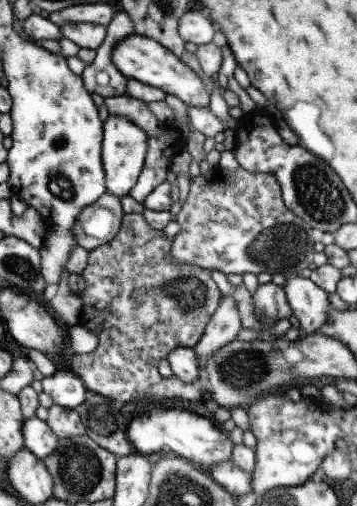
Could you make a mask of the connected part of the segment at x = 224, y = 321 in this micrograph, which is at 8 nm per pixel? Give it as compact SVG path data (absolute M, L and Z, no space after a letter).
M220 294L217 306L198 343L192 347L199 363L199 369L203 369L205 359L210 353L232 341L238 331L243 329L232 296Z

